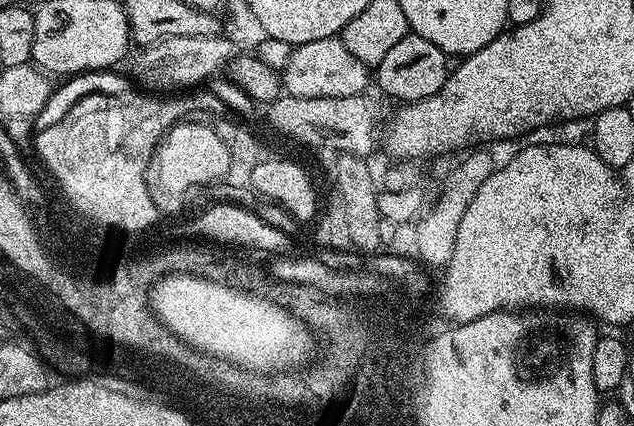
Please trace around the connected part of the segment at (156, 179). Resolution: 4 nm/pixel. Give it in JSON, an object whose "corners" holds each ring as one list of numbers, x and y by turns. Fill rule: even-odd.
{"corners":[[178,123,154,150,154,155,150,158,150,164,146,170,146,184,151,193,158,193,158,190,162,190,166,195,182,195,193,187,202,187,205,183,212,182,213,179,221,180,229,167,229,150,225,148,224,141,217,136,213,126,204,123]]}

